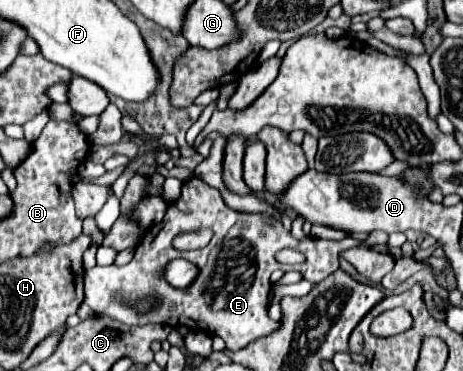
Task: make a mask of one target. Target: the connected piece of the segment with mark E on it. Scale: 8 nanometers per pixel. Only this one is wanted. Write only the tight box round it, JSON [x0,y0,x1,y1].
[85,177,361,351]

